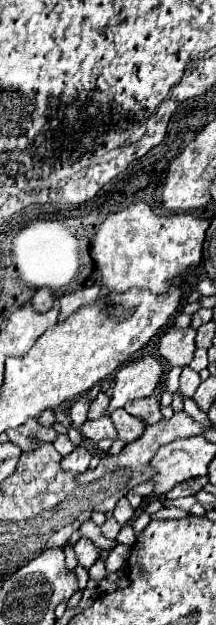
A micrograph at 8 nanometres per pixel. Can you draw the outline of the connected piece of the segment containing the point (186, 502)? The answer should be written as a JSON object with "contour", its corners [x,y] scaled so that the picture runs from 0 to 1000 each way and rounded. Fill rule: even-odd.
{"contour":[[[880,792],[880,795],[843,795],[843,798],[769,798],[759,802],[759,808],[769,811],[806,810],[852,814],[852,818],[880,818],[880,814],[889,814],[889,808],[907,808],[907,805],[917,805],[917,798],[907,798],[898,792]]]}

